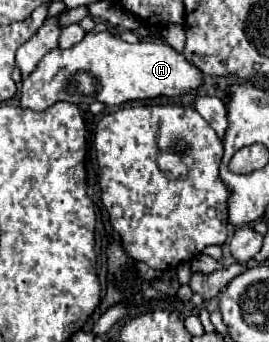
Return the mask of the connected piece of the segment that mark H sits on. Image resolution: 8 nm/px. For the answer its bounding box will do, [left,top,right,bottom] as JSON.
[19,32,203,112]

